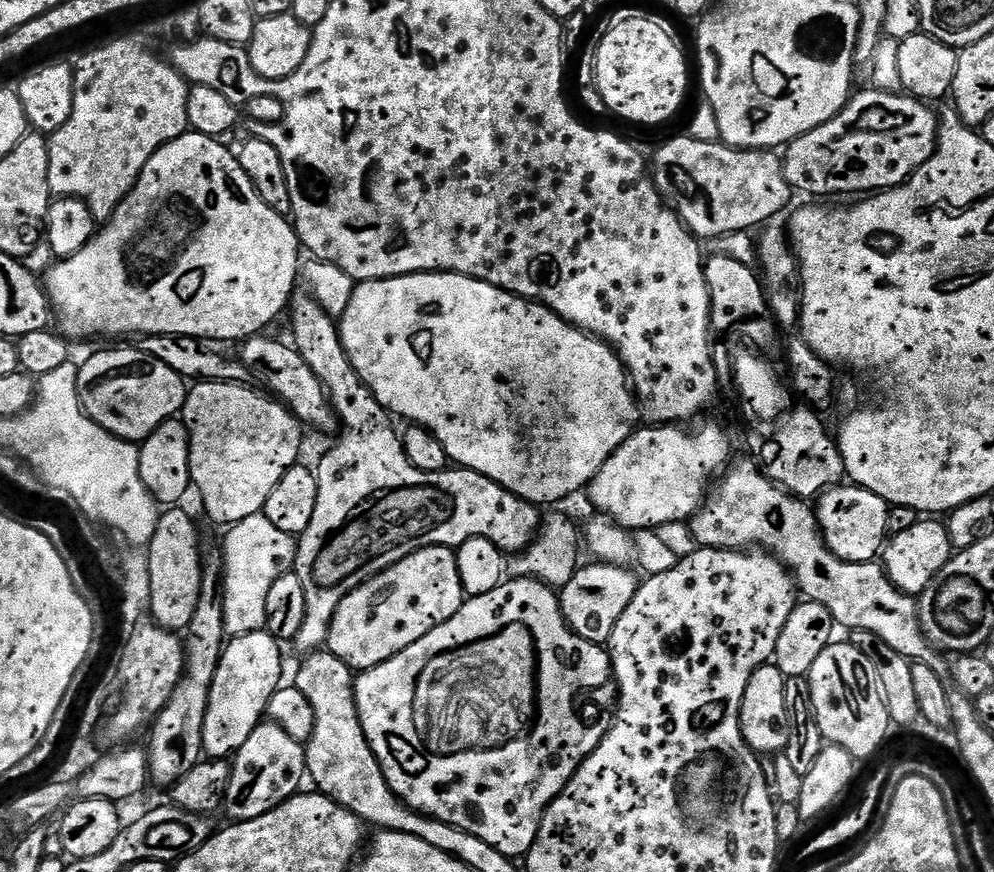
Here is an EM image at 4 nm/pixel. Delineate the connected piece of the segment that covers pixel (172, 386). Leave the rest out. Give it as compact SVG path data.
M139 347L132 348L112 348L109 352L100 352L97 356L92 356L83 365L78 368L76 378L76 389L80 392L80 405L84 407L84 413L89 416L98 426L102 426L112 436L117 436L120 440L131 440L133 442L142 442L154 430L158 430L158 426L162 426L170 419L179 417L184 410L184 397L186 395L186 381L183 376L178 375L174 370L170 370L170 366L166 366L166 362L162 362L153 356L147 356L145 352L140 351Z

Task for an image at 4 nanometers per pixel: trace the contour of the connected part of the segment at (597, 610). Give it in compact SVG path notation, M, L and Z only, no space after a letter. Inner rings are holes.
M591 562L585 568L573 571L567 577L568 585L559 589L560 609L564 621L576 635L592 644L607 645L612 639L612 631L622 618L626 606L634 602L634 594L642 583L641 577L636 577L630 569L616 562ZM572 576L572 577L571 577Z

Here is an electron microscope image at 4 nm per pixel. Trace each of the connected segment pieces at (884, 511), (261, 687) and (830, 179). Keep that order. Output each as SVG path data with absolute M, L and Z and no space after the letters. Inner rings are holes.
M844 482L828 489L815 505L816 523L825 544L839 560L851 564L871 564L881 555L889 535L890 505L885 497L874 494L871 488L860 488L855 482Z
M244 630L229 639L218 662L218 670L208 695L206 722L202 726L204 753L209 759L229 759L254 734L254 730L265 719L270 698L282 686L284 676L284 656L280 653L281 641L269 634L267 630Z
M871 86L865 87L865 92L857 91L848 101L848 105L841 110L830 122L802 134L791 144L783 149L782 159L784 161L784 173L786 182L797 193L805 192L808 196L840 196L843 192L862 192L858 194L875 194L881 190L894 190L899 184L911 181L912 175L917 170L925 167L928 161L936 155L936 138L938 135L938 116L931 112L925 101L917 100L914 96L901 94L900 92L880 92Z

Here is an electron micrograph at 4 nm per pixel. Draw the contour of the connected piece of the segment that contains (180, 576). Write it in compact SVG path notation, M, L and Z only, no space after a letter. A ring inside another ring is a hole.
M172 506L168 512L159 517L156 521L156 529L152 535L152 540L146 546L149 558L149 584L150 594L150 616L161 628L169 630L187 629L188 623L194 618L194 610L198 610L198 598L200 597L200 587L204 570L202 567L202 551L200 552L200 532L196 529L196 524L192 521L192 516L188 512L183 512L183 507Z

